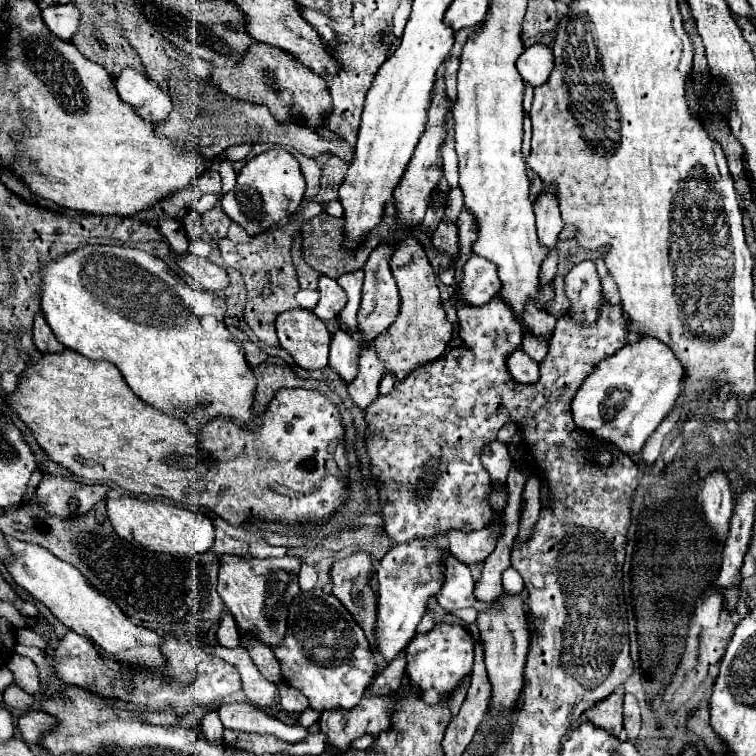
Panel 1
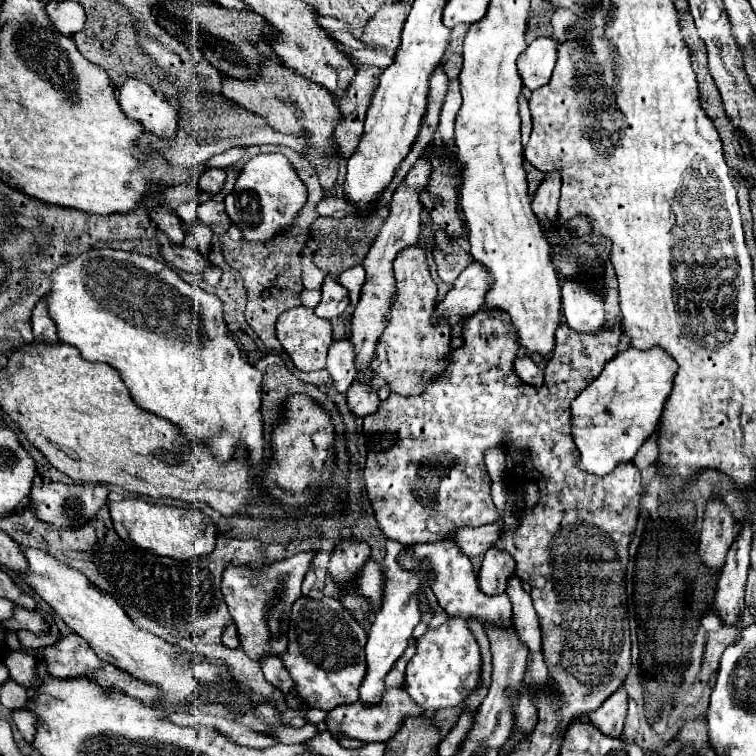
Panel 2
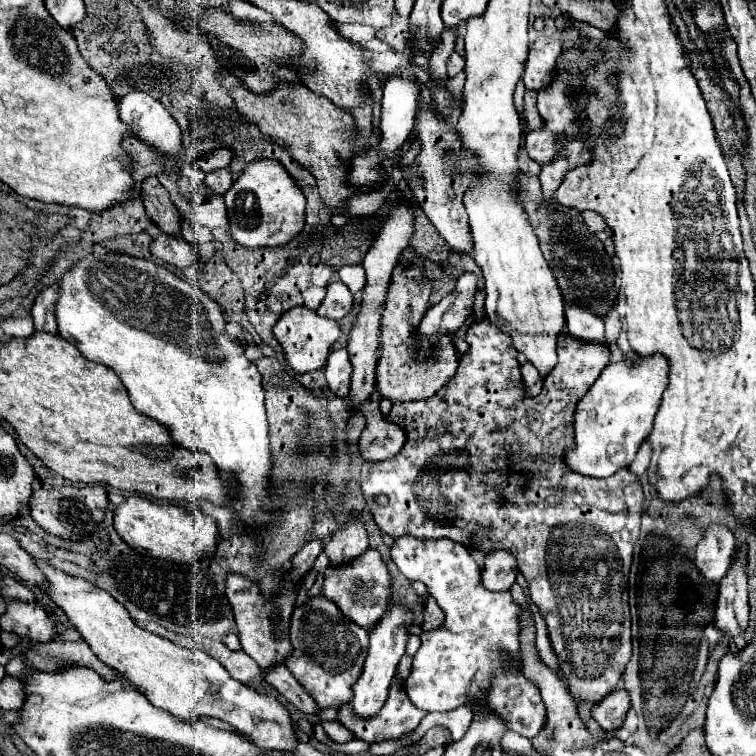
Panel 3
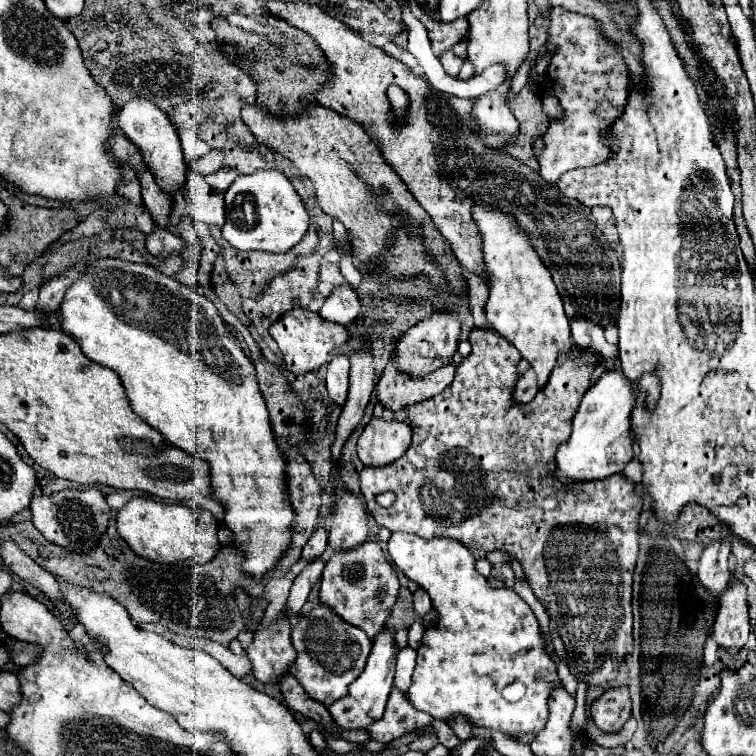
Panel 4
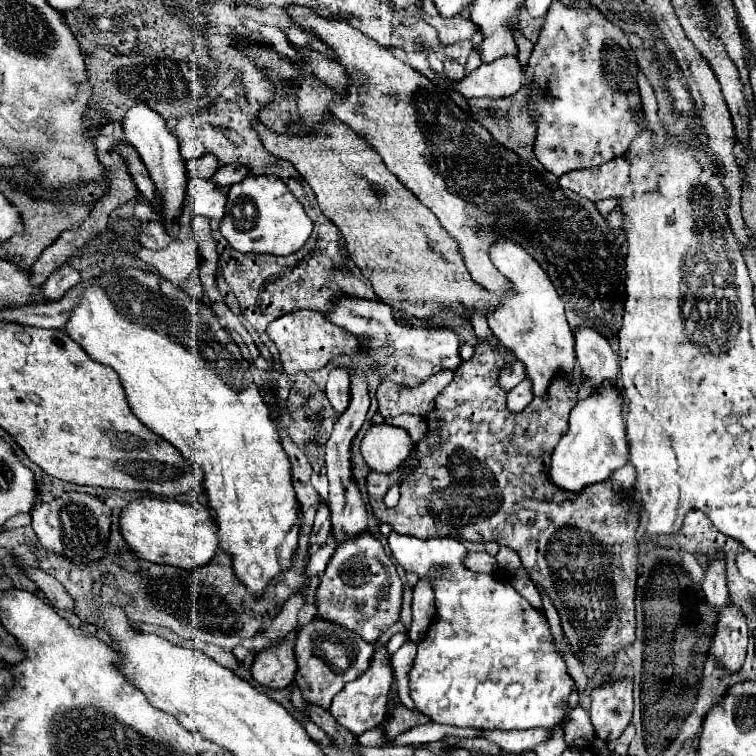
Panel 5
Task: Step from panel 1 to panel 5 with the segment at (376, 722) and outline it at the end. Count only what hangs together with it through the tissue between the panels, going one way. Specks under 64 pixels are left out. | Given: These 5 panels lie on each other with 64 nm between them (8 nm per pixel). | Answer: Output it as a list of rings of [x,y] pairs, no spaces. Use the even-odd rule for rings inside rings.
[[[392,698],[392,712],[390,712],[388,720],[382,722],[378,728],[386,734],[386,738],[394,740],[398,734],[402,734],[418,724],[428,724],[428,722],[432,722],[432,720],[428,720],[422,712],[410,710],[398,698]]]

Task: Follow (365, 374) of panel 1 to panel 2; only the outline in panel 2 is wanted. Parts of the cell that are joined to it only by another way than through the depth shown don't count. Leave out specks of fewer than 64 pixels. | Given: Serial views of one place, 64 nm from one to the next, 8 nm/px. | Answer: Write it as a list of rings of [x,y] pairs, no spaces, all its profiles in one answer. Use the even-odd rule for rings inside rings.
[[[368,372],[368,376],[356,376],[356,380],[352,382],[352,386],[348,388],[346,396],[348,396],[348,408],[356,414],[356,416],[368,416],[374,414],[380,406],[380,398],[372,388],[372,382],[376,378],[376,372]]]

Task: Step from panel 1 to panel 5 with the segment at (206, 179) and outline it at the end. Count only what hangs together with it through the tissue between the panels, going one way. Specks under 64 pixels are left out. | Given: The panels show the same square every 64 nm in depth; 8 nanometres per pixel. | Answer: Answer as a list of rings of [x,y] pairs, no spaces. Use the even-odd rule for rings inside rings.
[[[226,164],[226,166],[220,166],[218,172],[210,178],[212,184],[216,186],[232,186],[236,184],[238,180],[242,180],[244,176],[248,176],[250,170],[246,166],[240,166],[240,164]]]

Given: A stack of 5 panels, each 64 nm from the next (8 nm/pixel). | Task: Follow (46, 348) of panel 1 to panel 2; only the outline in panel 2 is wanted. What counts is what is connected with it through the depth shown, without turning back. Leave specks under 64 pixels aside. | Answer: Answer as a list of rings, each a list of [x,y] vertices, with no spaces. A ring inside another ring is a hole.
[[[42,298],[34,312],[32,312],[32,332],[34,332],[34,340],[36,342],[46,342],[46,344],[58,344],[58,336],[56,336],[56,326],[48,316],[48,308],[46,308],[46,298]]]

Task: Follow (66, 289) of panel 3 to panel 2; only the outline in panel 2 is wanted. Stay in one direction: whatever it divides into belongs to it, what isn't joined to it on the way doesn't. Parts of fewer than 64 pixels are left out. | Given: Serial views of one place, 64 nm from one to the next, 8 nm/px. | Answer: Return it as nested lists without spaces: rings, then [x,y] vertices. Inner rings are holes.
[[[98,248],[74,256],[50,274],[46,302],[48,314],[58,328],[60,342],[78,348],[84,360],[108,362],[116,368],[140,408],[184,428],[182,432],[188,440],[208,444],[220,460],[228,460],[238,442],[248,446],[250,458],[256,460],[256,464],[264,458],[260,416],[262,374],[248,362],[246,352],[228,332],[222,318],[224,304],[216,294],[190,286],[170,266],[156,258],[114,248]]]

